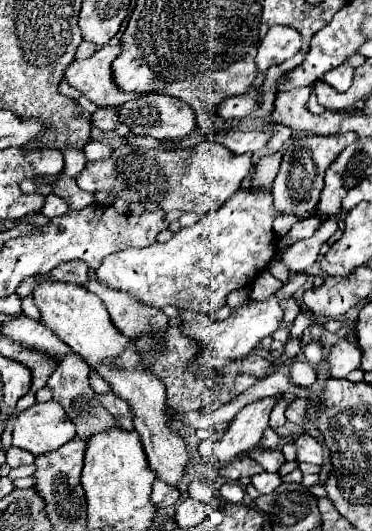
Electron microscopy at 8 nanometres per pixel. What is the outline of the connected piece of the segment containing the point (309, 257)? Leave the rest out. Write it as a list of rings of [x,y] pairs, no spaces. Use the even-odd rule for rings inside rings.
[[[342,209],[339,217],[324,222],[324,224],[314,232],[314,236],[310,236],[310,238],[306,238],[306,240],[298,240],[296,244],[290,246],[290,250],[288,250],[284,256],[278,254],[274,260],[282,260],[282,262],[286,264],[286,268],[290,270],[290,274],[304,272],[308,266],[312,266],[312,264],[318,260],[320,246],[338,230],[338,222],[344,220],[347,213],[348,211]]]

